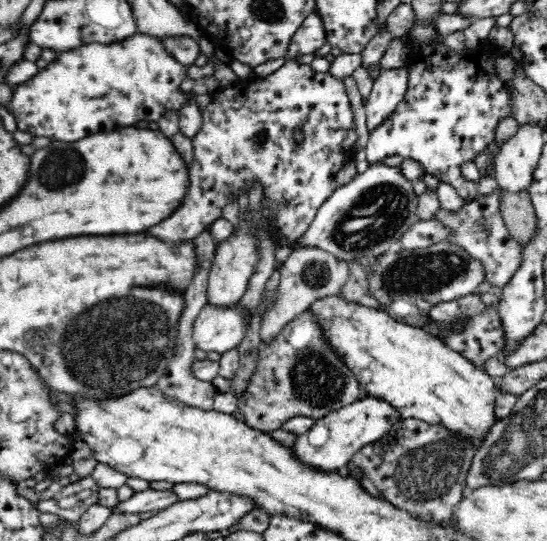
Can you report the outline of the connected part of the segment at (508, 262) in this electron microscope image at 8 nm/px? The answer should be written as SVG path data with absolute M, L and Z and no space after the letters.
M494 190L490 195L478 196L474 201L465 203L461 210L444 210L440 207L431 218L442 223L449 233L447 241L459 245L468 256L481 263L484 269L484 280L492 285L493 290L503 288L518 271L521 264L521 245L510 235L500 211L500 194Z

